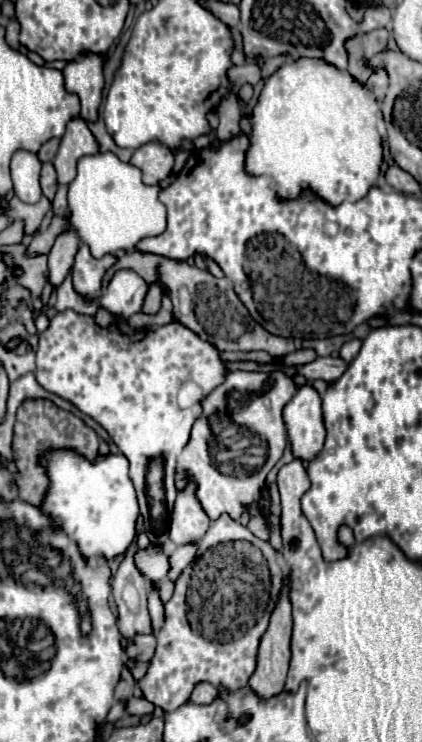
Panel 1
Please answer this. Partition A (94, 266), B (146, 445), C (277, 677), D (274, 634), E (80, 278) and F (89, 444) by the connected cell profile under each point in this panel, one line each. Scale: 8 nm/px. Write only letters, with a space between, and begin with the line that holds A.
A E
B
C D
F

